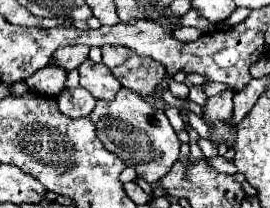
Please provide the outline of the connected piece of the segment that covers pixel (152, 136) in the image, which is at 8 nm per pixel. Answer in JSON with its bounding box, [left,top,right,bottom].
[88,88,180,184]

